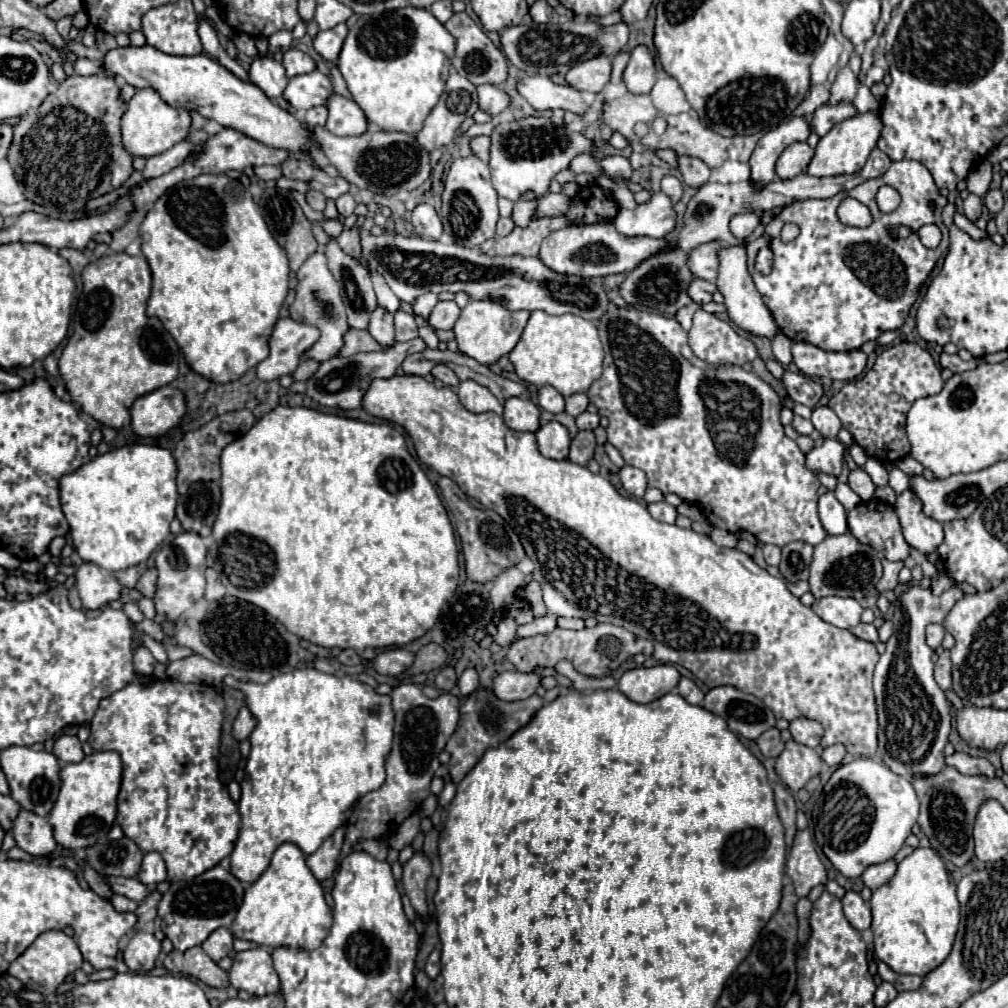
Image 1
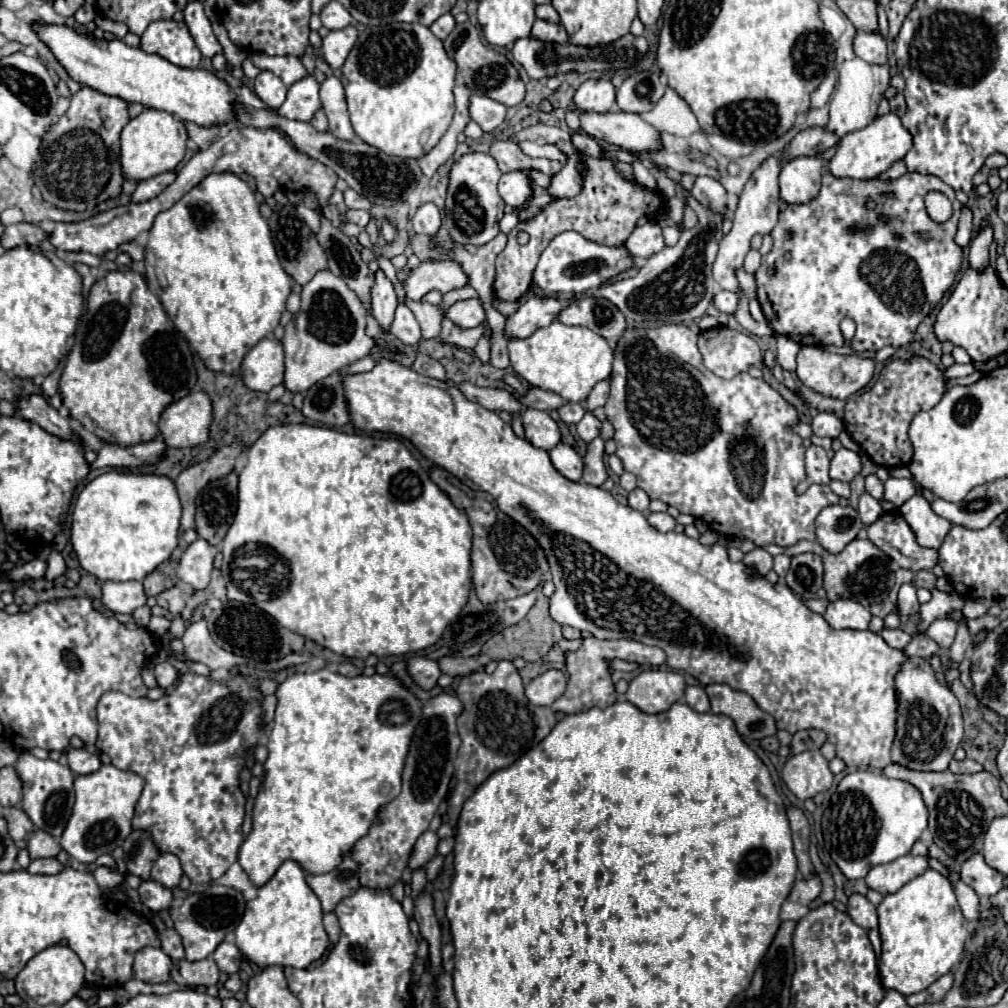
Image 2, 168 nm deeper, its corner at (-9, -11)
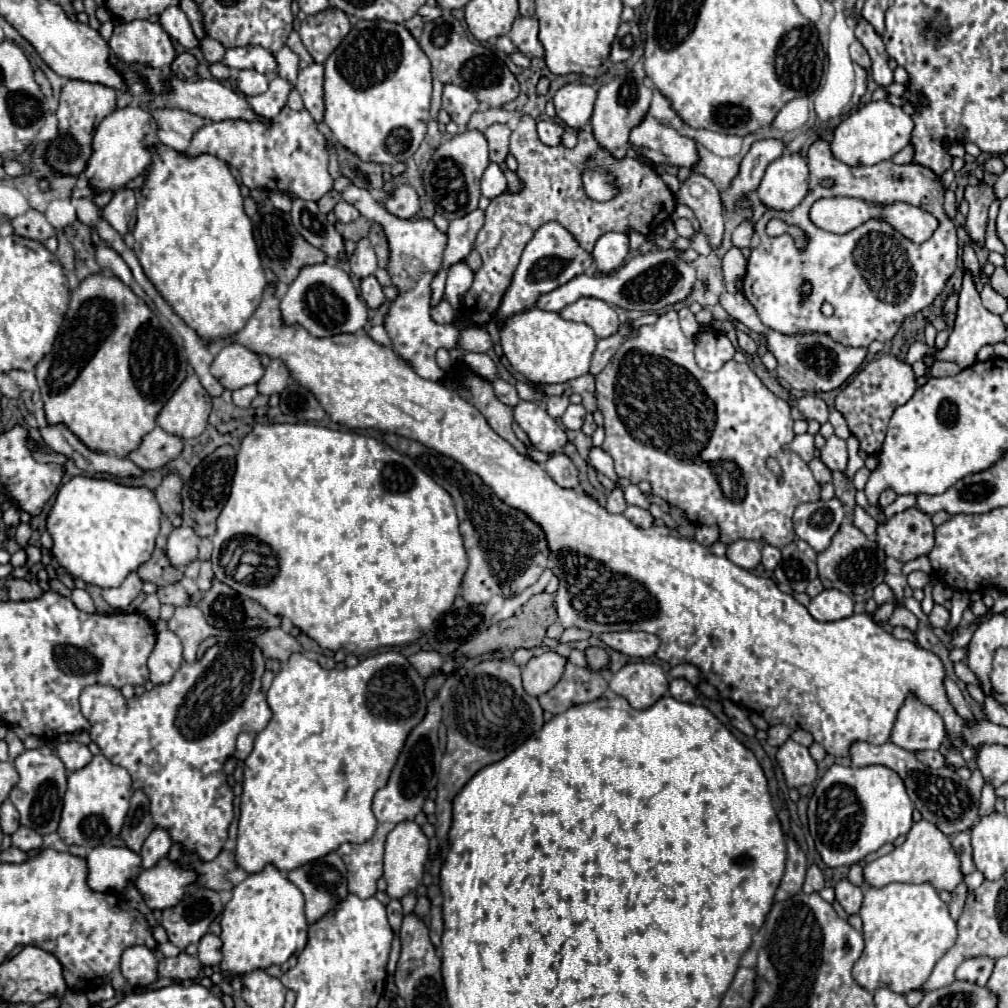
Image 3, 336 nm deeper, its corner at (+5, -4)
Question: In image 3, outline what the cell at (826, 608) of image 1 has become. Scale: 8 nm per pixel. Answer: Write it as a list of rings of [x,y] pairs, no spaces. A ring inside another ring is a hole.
[[[825,589],[807,607],[817,621],[837,621],[853,615],[853,599],[837,589]]]

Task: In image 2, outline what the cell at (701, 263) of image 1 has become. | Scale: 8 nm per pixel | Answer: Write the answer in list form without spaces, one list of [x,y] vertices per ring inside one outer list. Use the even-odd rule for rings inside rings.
[[[777,152],[771,158],[767,158],[753,172],[751,186],[745,186],[741,196],[739,196],[739,204],[737,204],[737,210],[733,214],[733,228],[719,242],[719,252],[717,252],[717,258],[715,258],[715,264],[713,264],[713,278],[723,290],[737,292],[735,270],[743,266],[743,258],[749,252],[751,238],[755,234],[769,234],[777,224],[779,204],[781,204],[781,198],[779,198],[779,174],[781,174],[781,168],[783,168],[783,160],[781,160],[781,152]]]

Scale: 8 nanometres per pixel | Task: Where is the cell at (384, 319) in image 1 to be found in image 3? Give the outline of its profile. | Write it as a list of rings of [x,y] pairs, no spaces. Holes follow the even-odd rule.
[[[367,237],[357,241],[357,249],[349,257],[349,263],[351,263],[351,271],[355,273],[357,279],[363,279],[377,271],[377,257],[375,257],[375,251]]]

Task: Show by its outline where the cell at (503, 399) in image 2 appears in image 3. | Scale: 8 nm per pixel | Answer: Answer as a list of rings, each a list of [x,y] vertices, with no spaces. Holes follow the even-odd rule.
[[[495,379],[495,381],[493,381],[493,389],[495,389],[495,395],[497,395],[505,405],[509,405],[509,407],[515,407],[515,405],[521,401],[519,395],[517,395],[515,385],[509,385],[509,383],[503,381],[503,379]]]

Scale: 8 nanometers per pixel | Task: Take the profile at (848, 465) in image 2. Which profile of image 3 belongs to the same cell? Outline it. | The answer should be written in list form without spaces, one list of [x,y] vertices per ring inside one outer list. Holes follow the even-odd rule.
[[[831,435],[827,439],[827,445],[821,451],[821,461],[831,471],[845,471],[845,467],[847,467],[847,443],[841,437]]]

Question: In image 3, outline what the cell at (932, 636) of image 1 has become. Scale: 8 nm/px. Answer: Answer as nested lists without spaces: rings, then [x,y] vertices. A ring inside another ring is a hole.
[[[935,605],[933,611],[929,613],[929,621],[933,627],[947,627],[949,623],[949,609],[945,609],[943,605]]]

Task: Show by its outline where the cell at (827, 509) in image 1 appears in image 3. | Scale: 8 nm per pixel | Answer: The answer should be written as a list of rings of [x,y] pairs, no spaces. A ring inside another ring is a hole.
[[[833,497],[829,501],[801,503],[793,513],[793,525],[797,537],[821,553],[829,547],[843,517],[843,505],[837,497]]]

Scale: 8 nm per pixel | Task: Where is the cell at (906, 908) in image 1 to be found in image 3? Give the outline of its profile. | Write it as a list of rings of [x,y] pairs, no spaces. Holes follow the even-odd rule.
[[[889,883],[885,887],[869,887],[859,917],[863,921],[865,949],[853,967],[853,979],[869,993],[879,987],[899,995],[919,989],[921,983],[929,979],[937,959],[941,959],[957,939],[957,925],[931,883]]]

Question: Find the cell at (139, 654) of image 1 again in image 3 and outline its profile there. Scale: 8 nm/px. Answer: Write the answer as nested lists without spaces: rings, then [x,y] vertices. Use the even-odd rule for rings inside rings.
[[[159,619],[155,623],[157,627],[157,645],[149,657],[149,679],[153,685],[161,685],[161,683],[169,683],[175,675],[175,671],[181,667],[183,663],[183,651],[181,651],[181,639],[177,639],[177,635],[173,635],[173,631],[169,631],[167,621]]]

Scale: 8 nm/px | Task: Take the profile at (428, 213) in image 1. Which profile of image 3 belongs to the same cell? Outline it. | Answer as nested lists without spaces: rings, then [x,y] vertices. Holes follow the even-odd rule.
[[[399,185],[387,197],[385,207],[389,213],[393,213],[399,219],[413,219],[419,213],[419,197],[413,187]]]

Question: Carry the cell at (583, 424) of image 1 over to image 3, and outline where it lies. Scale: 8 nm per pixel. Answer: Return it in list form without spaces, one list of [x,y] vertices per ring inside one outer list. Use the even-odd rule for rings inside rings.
[[[569,405],[567,407],[567,411],[563,413],[563,417],[561,417],[561,421],[563,421],[563,425],[567,427],[567,429],[581,429],[581,425],[583,425],[583,417],[585,417],[585,407],[583,405]]]

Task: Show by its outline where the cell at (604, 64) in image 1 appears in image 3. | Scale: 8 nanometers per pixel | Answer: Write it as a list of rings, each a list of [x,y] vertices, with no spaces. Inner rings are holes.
[[[583,83],[565,85],[553,97],[555,113],[565,125],[573,129],[583,129],[593,115],[595,97],[597,91],[591,85],[583,85]]]

